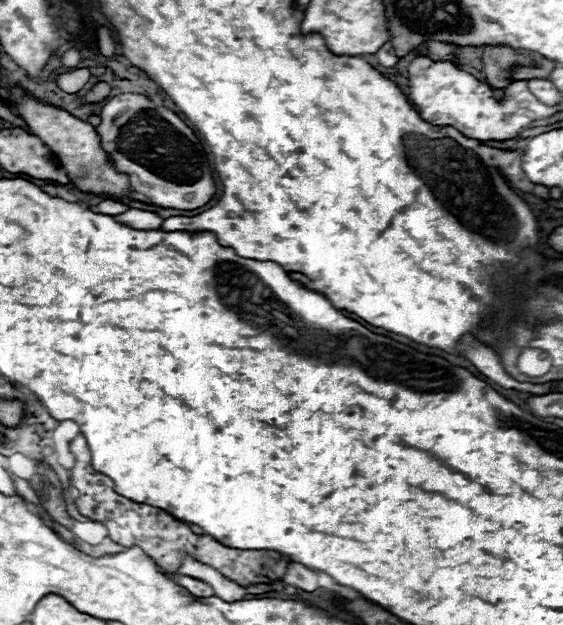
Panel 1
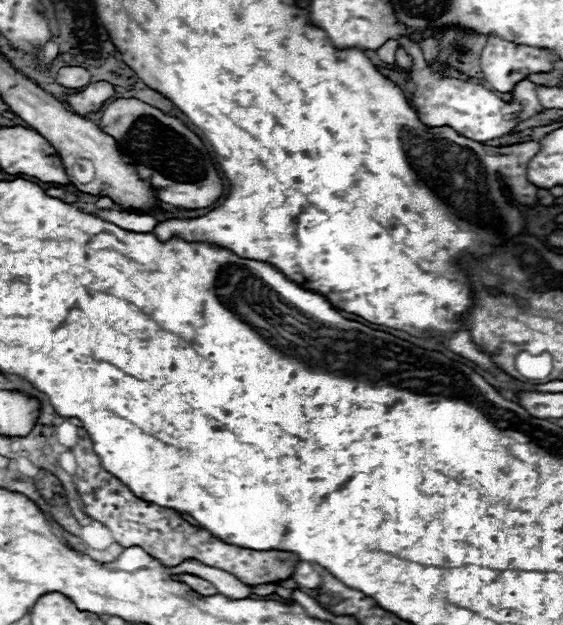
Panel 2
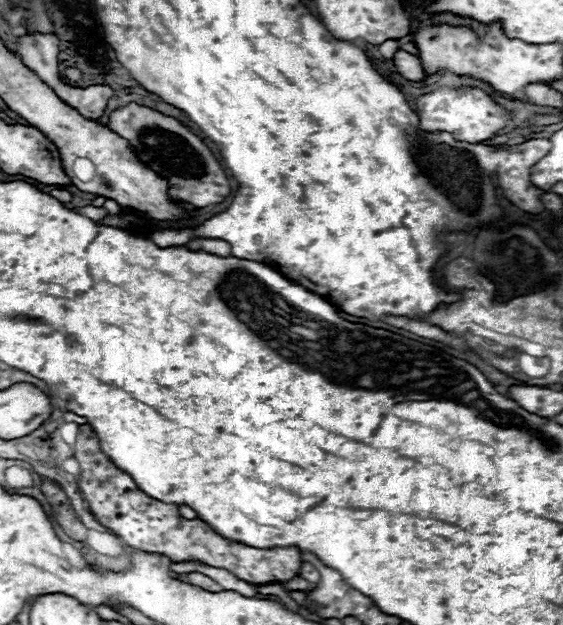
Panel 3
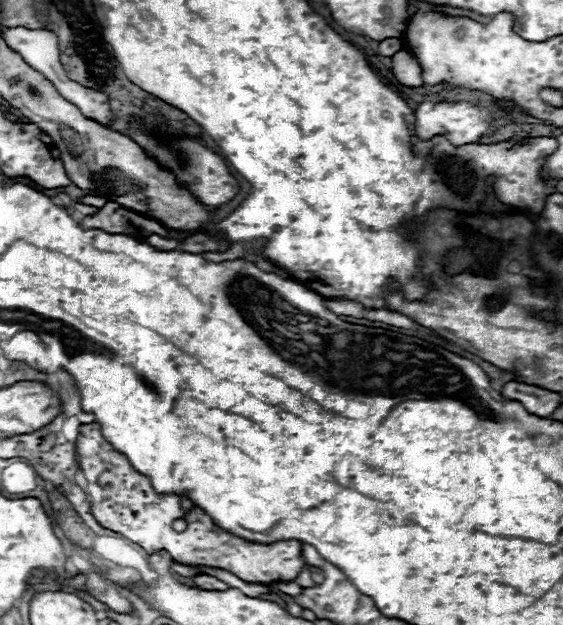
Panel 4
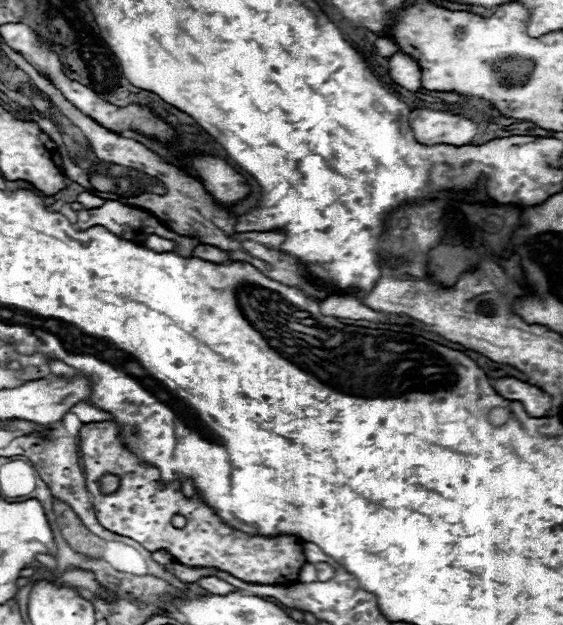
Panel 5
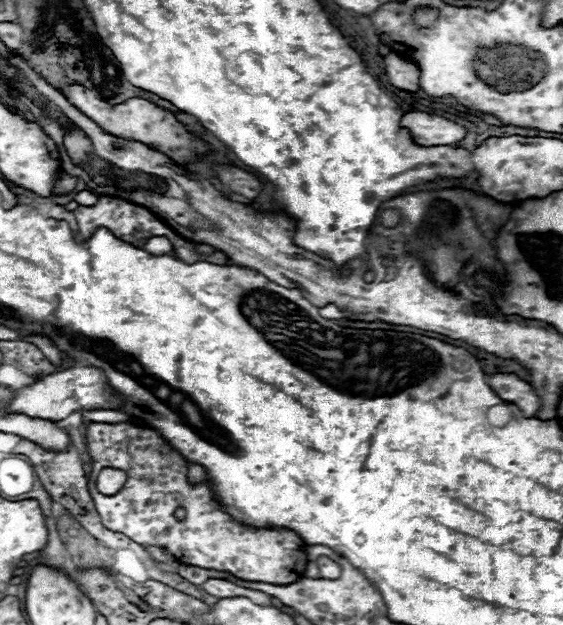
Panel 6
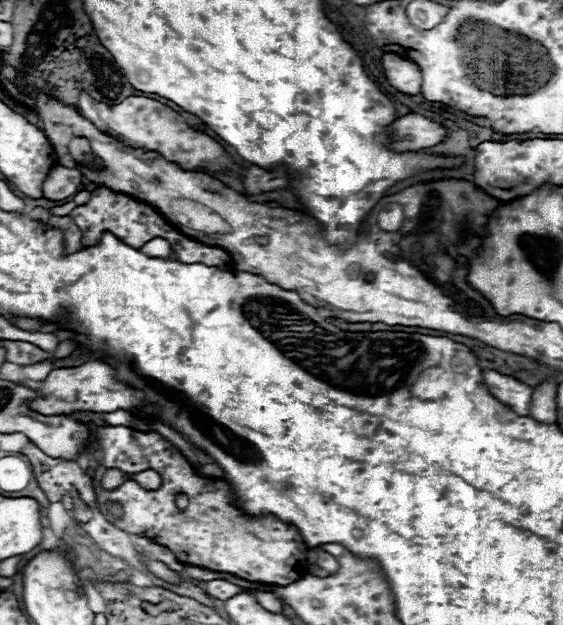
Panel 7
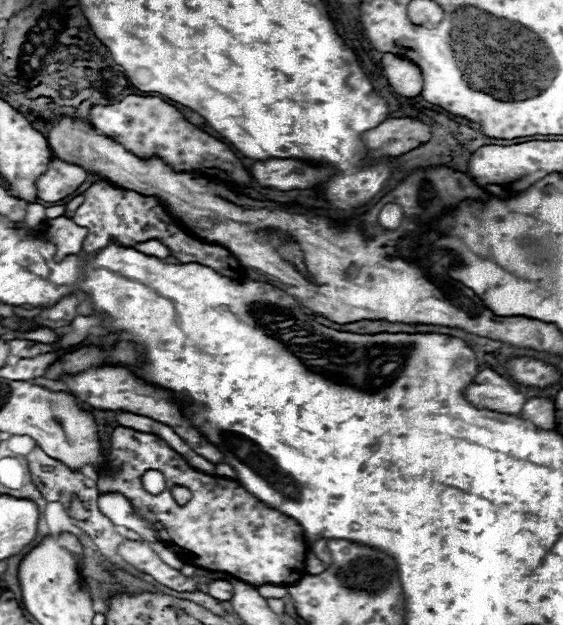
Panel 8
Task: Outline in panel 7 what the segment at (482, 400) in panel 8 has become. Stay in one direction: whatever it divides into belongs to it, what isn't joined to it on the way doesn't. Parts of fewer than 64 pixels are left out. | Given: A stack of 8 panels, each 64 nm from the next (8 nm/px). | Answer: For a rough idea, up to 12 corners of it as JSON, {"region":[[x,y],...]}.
{"region":[[494,370],[482,374],[486,390],[518,416],[528,414],[532,388]]}

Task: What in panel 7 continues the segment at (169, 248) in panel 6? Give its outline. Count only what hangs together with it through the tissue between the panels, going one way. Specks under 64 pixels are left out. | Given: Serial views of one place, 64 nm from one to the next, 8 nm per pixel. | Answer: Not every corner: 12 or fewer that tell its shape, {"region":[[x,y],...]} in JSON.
{"region":[[152,238],[140,248],[146,256],[167,258],[172,250],[164,238]]}

